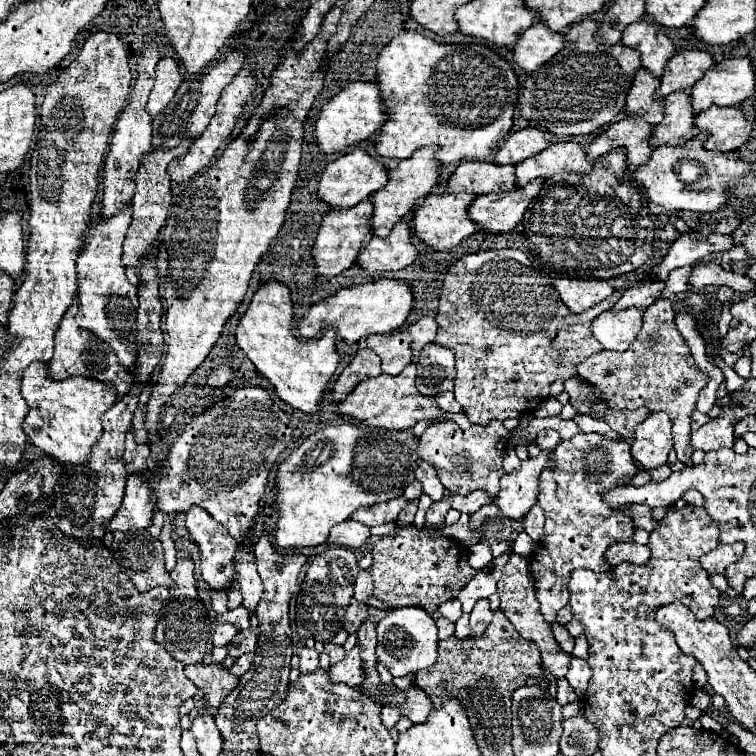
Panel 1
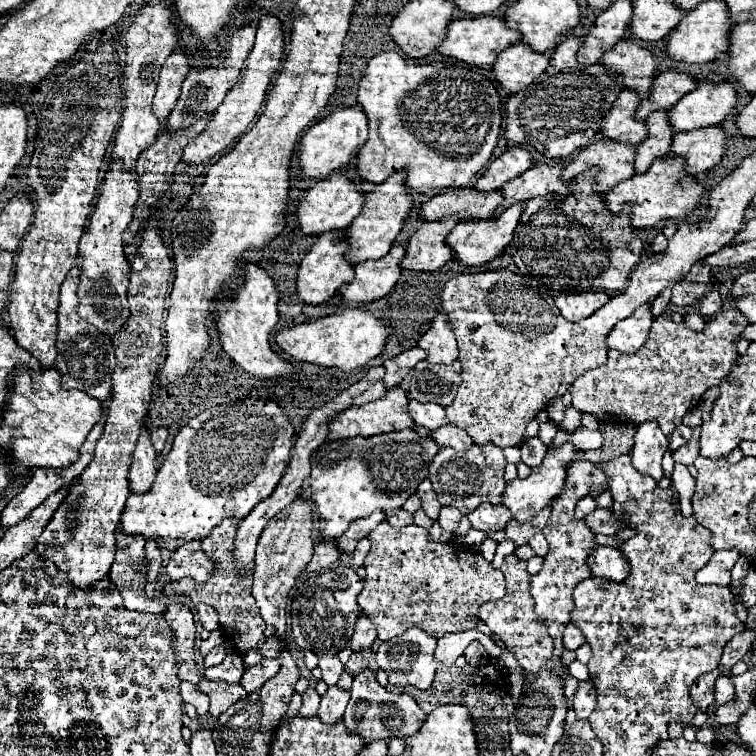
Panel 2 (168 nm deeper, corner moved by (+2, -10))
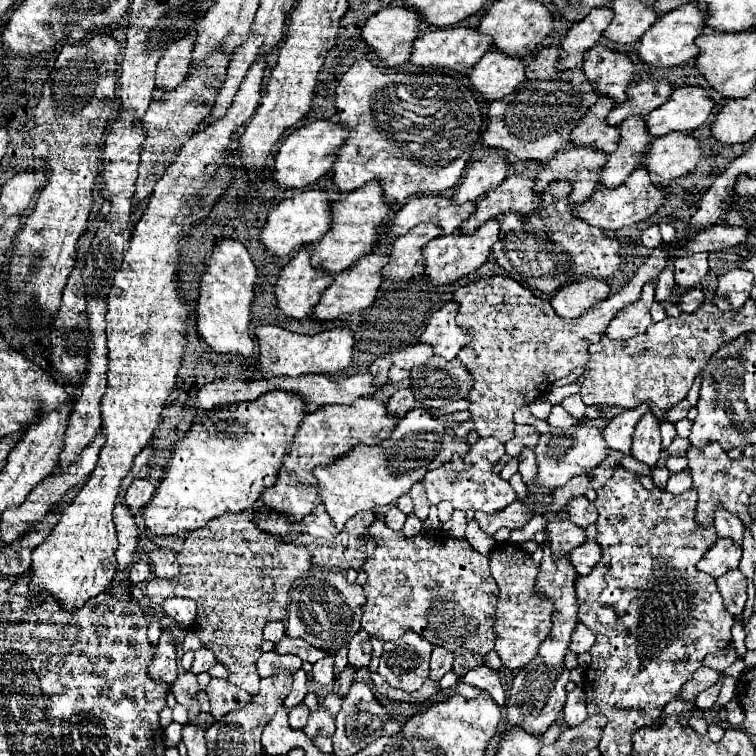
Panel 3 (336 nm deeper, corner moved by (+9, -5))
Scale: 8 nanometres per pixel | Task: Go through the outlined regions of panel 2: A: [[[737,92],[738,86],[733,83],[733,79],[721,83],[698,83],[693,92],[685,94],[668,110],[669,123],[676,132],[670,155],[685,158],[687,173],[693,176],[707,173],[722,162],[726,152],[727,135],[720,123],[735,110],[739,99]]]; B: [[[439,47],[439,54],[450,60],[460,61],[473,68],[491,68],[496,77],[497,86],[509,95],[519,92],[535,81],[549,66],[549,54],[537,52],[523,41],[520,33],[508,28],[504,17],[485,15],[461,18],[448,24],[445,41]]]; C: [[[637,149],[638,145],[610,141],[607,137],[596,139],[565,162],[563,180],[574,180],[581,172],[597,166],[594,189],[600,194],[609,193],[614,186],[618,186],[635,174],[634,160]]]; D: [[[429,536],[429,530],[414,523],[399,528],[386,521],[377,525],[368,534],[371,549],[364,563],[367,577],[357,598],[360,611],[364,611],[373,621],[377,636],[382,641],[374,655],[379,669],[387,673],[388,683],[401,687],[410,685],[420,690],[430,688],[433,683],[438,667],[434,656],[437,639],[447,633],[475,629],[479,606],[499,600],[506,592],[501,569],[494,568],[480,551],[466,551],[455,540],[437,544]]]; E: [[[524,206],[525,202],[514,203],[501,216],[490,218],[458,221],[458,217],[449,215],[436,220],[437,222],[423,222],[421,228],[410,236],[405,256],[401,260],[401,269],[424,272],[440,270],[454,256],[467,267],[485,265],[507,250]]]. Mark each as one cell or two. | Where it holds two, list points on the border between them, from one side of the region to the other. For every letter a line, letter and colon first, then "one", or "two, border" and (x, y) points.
A: two, border (719, 125), (704, 125), (676, 133)
B: two, border (519, 41), (509, 45), (496, 58), (491, 67)
C: one
D: two, border (436, 639), (416, 625), (411, 625), (402, 633), (382, 641)
E: two, border (458, 221), (446, 236), (446, 243), (455, 255)

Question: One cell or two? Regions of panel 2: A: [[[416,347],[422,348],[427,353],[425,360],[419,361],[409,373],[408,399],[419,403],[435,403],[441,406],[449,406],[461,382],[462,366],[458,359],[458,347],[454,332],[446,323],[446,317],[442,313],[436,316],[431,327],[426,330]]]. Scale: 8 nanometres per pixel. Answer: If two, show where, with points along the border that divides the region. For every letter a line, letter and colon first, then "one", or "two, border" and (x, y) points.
A: two, border (426, 358), (432, 363), (450, 363), (458, 359)

